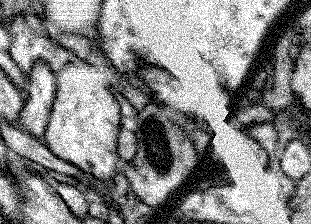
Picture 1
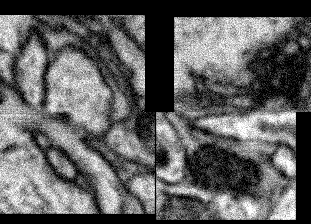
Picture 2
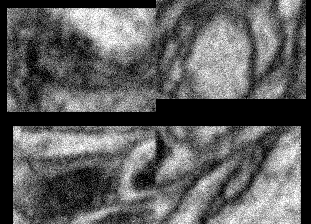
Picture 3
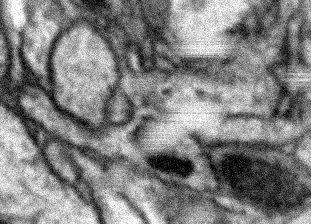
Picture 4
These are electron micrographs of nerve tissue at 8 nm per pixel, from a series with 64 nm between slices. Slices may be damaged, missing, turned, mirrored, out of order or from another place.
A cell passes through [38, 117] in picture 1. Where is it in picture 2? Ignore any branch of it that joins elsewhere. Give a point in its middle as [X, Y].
[30, 68]

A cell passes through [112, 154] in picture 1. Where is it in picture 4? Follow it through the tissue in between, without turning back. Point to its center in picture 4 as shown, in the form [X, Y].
[84, 67]

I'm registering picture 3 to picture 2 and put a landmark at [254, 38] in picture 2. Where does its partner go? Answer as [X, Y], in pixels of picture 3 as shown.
[80, 28]

